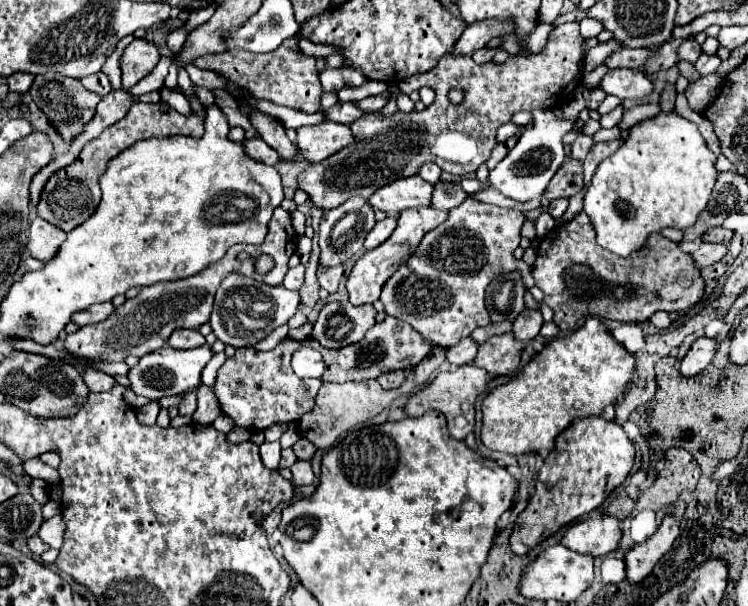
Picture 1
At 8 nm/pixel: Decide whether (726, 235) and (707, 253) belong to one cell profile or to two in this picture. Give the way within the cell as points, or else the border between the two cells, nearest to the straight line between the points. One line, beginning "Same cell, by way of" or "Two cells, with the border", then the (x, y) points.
Two cells, with the border (701, 241), (707, 243), (718, 243), (727, 246)

